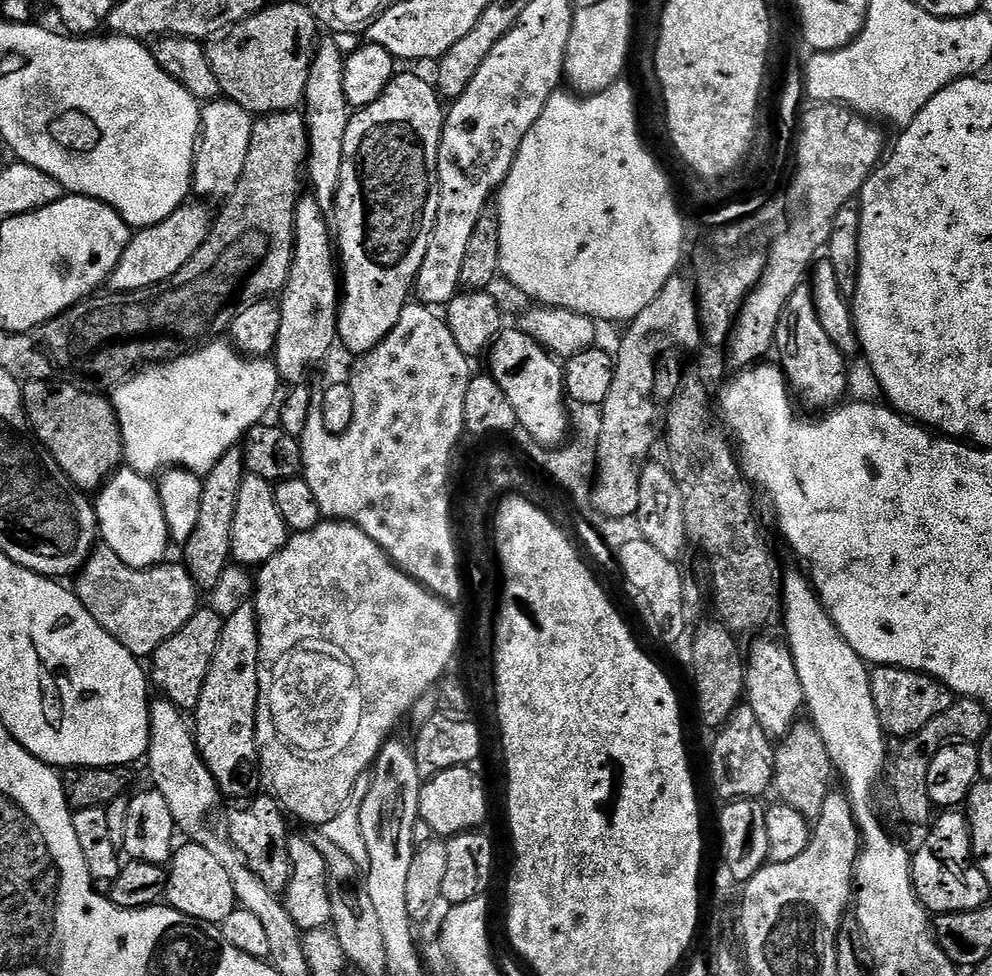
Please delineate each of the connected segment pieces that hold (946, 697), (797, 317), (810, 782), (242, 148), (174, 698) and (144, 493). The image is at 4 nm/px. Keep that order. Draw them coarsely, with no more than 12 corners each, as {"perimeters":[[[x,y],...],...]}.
{"perimeters":[[[876,666],[874,710],[889,737],[913,736],[954,702],[933,676]],[[812,290],[782,310],[774,352],[795,399],[831,410],[849,361],[830,342]],[[797,722],[775,745],[779,803],[814,818],[833,787],[826,744]],[[227,98],[201,107],[192,192],[234,194],[253,113]],[[197,611],[150,658],[150,680],[194,710],[225,617]],[[130,467],[94,507],[99,539],[126,566],[169,559],[159,487]]]}

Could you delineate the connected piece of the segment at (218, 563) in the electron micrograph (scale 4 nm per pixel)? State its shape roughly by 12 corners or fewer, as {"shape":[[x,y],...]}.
{"shape":[[234,447],[203,477],[184,568],[211,594],[230,566],[245,453]]}

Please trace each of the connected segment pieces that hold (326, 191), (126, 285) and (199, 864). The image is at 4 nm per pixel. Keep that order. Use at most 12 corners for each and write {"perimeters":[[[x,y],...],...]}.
{"perimeters":[[[316,49],[302,105],[306,180],[328,214],[342,178],[350,109],[345,53]],[[207,203],[139,229],[110,277],[113,293],[165,284],[212,232]],[[206,846],[173,851],[166,900],[220,926],[237,911],[234,882]]]}

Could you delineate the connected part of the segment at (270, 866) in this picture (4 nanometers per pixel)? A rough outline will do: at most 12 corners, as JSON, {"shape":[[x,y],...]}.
{"shape":[[268,794],[229,814],[226,835],[266,890],[288,891],[290,820]]}

